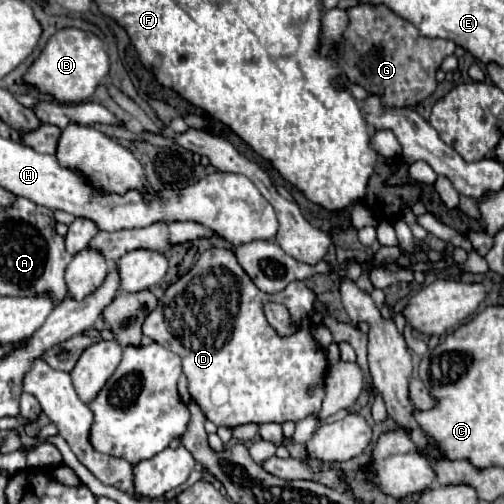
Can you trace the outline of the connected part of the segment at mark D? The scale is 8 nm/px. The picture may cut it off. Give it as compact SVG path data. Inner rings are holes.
M209 248L183 278L167 288L167 292L159 300L159 306L145 318L143 334L149 336L153 342L165 346L167 350L173 350L183 360L189 394L197 402L205 418L211 420L215 426L235 428L249 422L299 422L309 414L319 414L321 402L325 398L323 380L327 374L327 354L325 348L321 348L309 332L309 312L313 308L313 302L315 292L305 282L291 282L279 294L261 292L239 266L233 250ZM267 302L279 302L287 306L291 322L295 326L293 334L279 336L269 326L269 322L265 322L263 304Z

